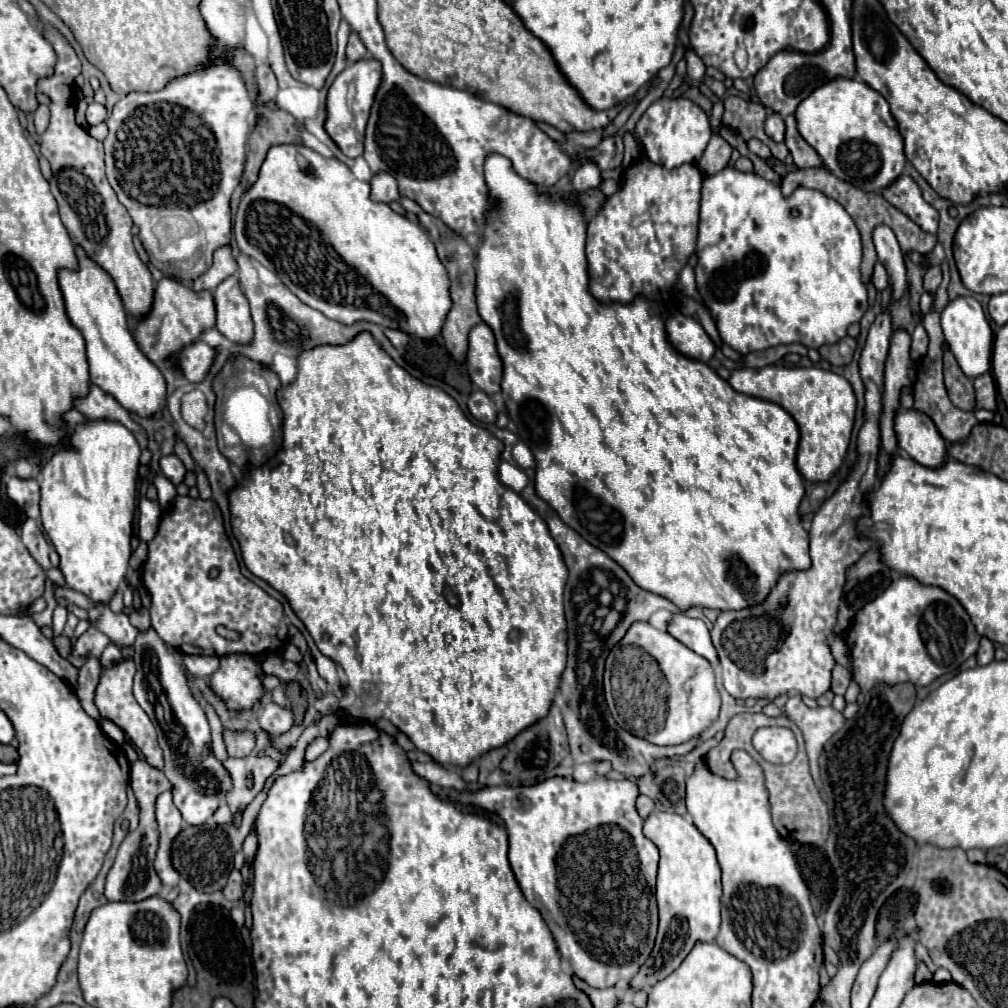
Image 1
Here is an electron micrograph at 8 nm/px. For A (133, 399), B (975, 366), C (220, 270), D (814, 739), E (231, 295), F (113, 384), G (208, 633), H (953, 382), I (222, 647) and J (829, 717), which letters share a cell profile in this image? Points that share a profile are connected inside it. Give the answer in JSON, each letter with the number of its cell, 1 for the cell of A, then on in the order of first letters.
{"A":1,"B":2,"C":3,"D":4,"E":5,"F":1,"G":6,"H":7,"I":6,"J":4}

